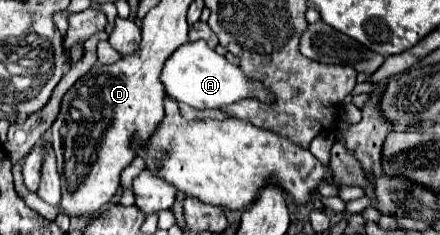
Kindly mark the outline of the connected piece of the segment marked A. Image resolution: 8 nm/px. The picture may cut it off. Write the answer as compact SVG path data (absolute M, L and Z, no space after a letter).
M198 40L194 44L188 42L182 48L178 48L164 62L160 82L164 84L164 92L170 98L184 102L192 108L222 108L246 98L254 98L264 104L274 104L272 92L268 92L260 82L244 76L240 66L234 66L224 56L216 54L204 44L204 40Z

